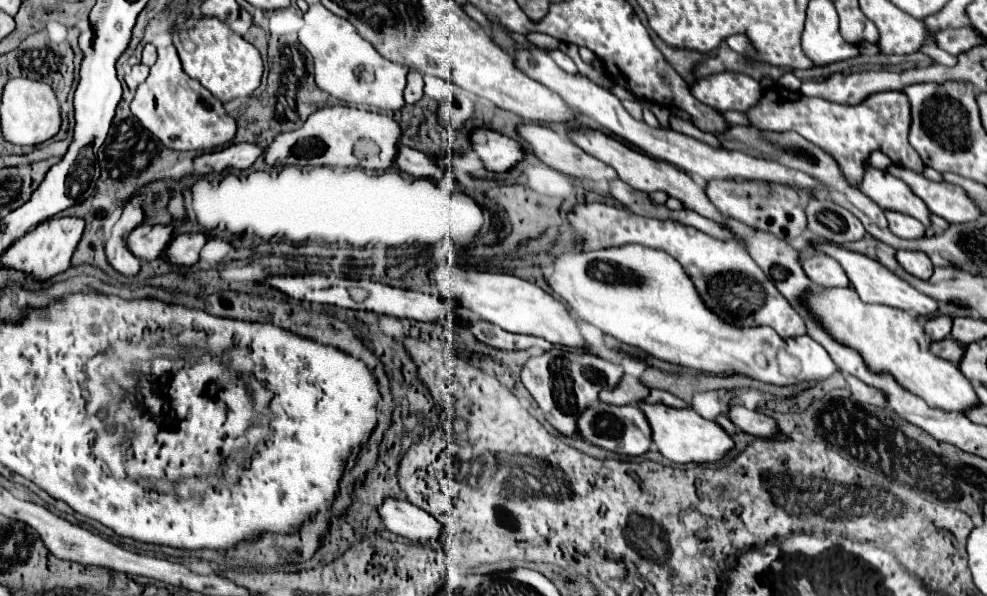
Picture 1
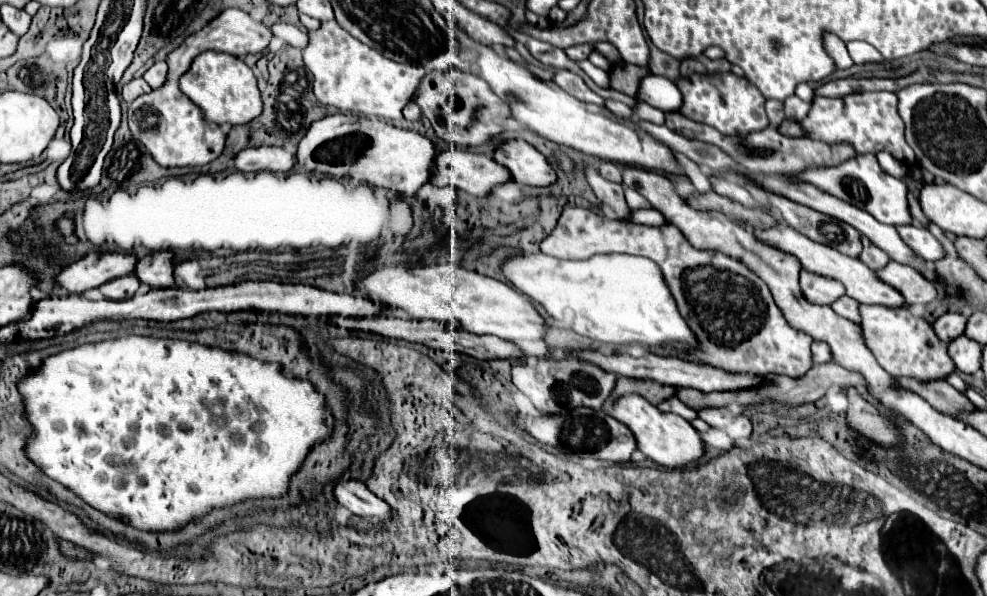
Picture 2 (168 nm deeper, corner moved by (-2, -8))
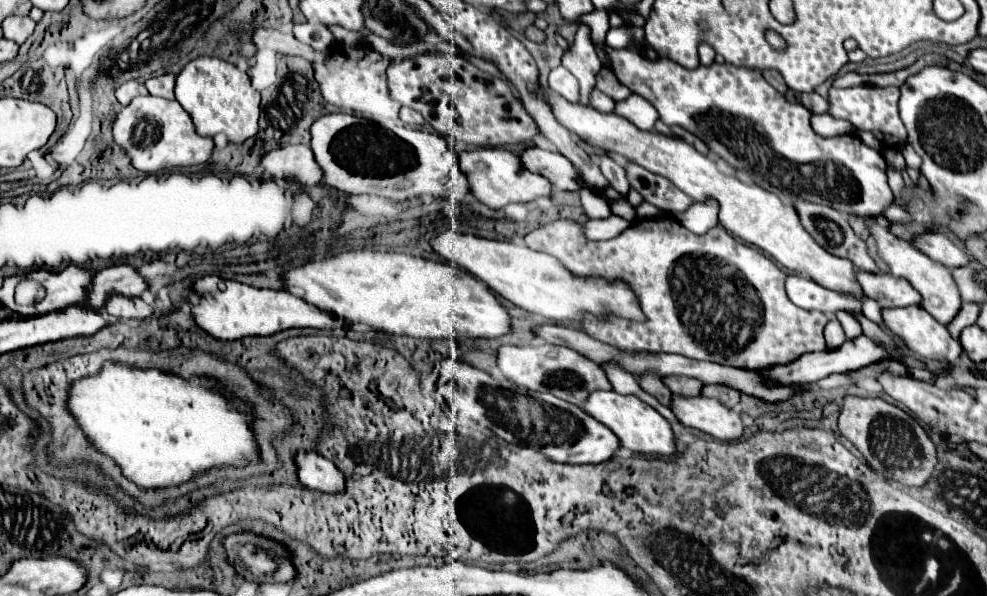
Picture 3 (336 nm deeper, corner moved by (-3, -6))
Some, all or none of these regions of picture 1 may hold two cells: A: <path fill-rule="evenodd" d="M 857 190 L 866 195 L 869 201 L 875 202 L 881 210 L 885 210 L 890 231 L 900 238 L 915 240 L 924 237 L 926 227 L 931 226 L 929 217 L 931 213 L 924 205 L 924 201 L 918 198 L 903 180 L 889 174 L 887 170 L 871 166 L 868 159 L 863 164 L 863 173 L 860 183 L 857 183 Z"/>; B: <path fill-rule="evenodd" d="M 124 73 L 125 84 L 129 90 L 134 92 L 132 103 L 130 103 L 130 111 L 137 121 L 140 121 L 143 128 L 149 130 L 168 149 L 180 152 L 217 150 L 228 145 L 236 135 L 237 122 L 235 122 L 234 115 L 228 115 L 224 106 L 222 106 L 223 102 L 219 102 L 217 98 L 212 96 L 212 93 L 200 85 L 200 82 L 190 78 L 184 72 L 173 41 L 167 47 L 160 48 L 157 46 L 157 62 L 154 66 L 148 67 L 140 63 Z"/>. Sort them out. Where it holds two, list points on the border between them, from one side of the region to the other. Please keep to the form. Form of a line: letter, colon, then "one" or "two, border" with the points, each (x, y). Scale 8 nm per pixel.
A: two, border (885, 211), (893, 210), (911, 215), (925, 227)
B: two, border (149, 67), (147, 76), (136, 87), (135, 91)

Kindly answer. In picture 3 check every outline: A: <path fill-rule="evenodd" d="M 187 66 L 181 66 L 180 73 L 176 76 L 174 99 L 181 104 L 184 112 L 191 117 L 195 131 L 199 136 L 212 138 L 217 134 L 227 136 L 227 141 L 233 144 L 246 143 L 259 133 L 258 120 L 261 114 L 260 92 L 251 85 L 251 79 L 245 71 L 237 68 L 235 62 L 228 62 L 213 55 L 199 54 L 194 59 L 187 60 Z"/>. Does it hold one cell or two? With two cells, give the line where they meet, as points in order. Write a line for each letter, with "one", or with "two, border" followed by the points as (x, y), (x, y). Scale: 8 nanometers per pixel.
A: one

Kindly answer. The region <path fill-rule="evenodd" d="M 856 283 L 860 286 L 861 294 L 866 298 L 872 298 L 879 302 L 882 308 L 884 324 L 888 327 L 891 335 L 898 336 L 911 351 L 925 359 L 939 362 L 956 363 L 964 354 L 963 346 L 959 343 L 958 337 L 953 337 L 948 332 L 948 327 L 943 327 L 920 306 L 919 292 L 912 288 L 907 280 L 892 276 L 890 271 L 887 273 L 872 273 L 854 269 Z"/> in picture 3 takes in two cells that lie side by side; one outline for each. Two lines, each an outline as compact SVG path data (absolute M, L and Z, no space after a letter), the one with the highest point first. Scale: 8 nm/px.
M854 269L856 283L860 286L861 294L879 302L882 309L920 305L919 292L912 288L907 280L887 273L872 273Z
M911 305L898 308L882 309L884 324L888 327L891 335L898 336L911 351L925 359L939 362L956 363L964 354L963 346L958 337L953 337L948 332L948 327L943 327L927 313L920 305Z

